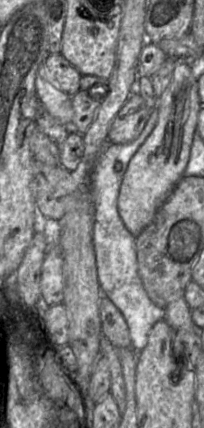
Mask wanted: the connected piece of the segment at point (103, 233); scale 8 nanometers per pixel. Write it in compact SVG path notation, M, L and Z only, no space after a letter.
M156 106L156 108L153 109L153 111L151 112L143 131L134 141L128 144L107 144L93 163L86 163L92 166L84 170L84 172L87 174L86 183L84 184L84 186L89 189L95 206L93 240L99 285L102 294L107 296L124 316L131 338L130 348L134 347L138 351L142 351L146 346L148 342L149 332L153 325L157 321L160 321L165 318L165 309L156 306L149 299L146 291L144 290L142 281L138 274L137 254L135 248L136 238L127 230L118 213L118 196L120 186L130 160L137 152L137 150L141 147L141 145L146 141L148 136L151 134L157 124L157 121L158 110Z

